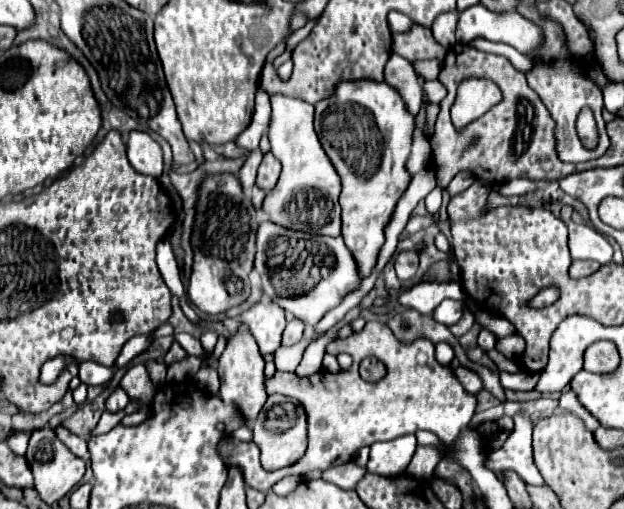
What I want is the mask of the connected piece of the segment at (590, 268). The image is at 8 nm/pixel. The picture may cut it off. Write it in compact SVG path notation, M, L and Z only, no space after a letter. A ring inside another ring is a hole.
M572 260L570 264L570 278L584 278L600 268L598 262L594 260Z

